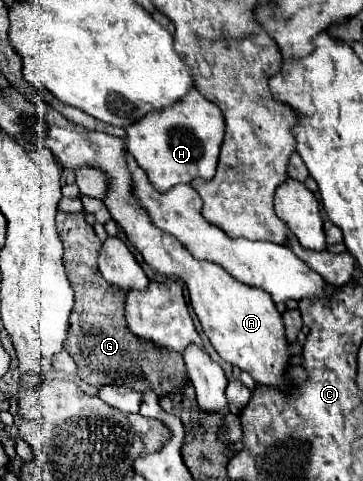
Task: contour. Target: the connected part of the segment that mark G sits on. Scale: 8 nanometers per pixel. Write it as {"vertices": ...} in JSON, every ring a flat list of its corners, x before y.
{"vertices":[[58,211,56,215,56,227,64,243,66,277,74,289,74,307,68,319,70,327,64,341,64,351,68,351,78,365,78,377,98,389,108,383,116,383,132,387,140,393,146,389,152,389,158,395,178,391,186,383,186,367,182,355,170,349,162,349,152,341,130,333,124,319,124,291,110,285,100,275,96,259,102,241,96,237,92,225,86,223,84,215,84,211]]}

